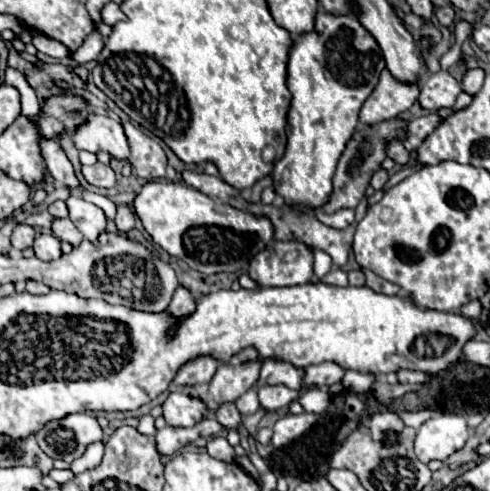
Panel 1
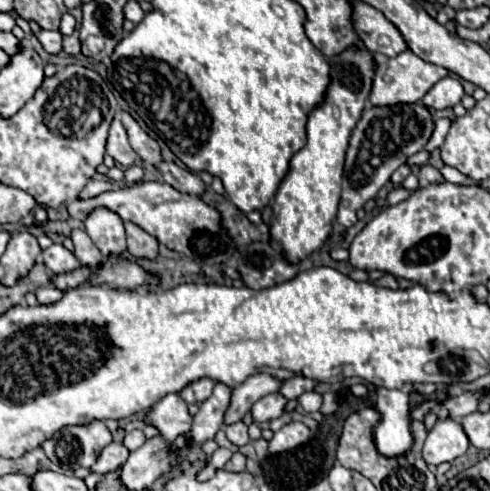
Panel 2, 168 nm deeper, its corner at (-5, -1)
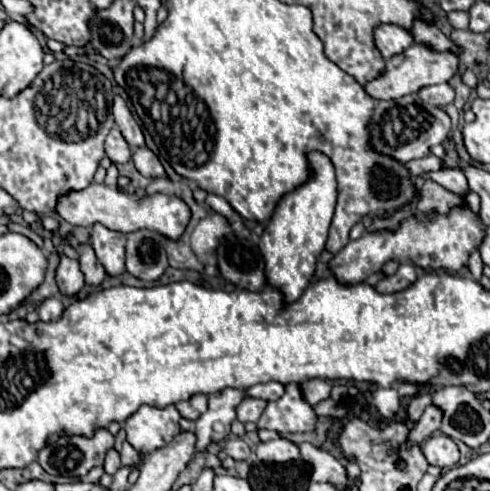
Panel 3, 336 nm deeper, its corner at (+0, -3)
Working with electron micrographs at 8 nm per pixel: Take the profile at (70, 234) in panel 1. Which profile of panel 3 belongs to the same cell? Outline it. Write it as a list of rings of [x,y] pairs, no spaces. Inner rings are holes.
[[[83,243],[83,245],[79,245],[77,251],[79,251],[79,265],[81,265],[81,273],[85,275],[85,283],[99,285],[105,277],[105,269],[97,261],[93,247],[89,243]]]

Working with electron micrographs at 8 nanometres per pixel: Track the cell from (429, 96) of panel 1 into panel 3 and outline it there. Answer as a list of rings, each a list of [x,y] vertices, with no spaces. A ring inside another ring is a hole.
[[[439,83],[439,85],[429,85],[429,87],[423,87],[419,91],[419,97],[429,103],[429,105],[435,105],[435,107],[445,107],[449,103],[453,103],[455,99],[455,91],[449,83]]]

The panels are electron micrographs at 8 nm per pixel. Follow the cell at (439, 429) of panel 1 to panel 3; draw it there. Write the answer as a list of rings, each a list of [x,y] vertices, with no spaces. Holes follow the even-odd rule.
[[[445,433],[431,435],[429,439],[423,441],[421,449],[429,465],[437,465],[441,469],[453,467],[459,461],[459,449],[451,437],[445,437]]]

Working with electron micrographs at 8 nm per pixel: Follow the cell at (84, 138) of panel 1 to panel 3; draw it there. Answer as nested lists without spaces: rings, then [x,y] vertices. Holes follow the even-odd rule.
[[[113,127],[111,133],[109,133],[107,139],[105,139],[105,153],[107,153],[107,157],[109,157],[115,165],[127,163],[127,161],[131,159],[131,149],[129,149],[127,141],[123,139],[123,135],[121,135],[121,131],[119,131],[117,127]]]

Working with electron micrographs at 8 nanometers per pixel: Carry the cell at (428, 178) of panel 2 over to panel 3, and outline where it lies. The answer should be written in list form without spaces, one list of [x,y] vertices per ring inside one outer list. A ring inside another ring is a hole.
[[[425,179],[421,191],[419,191],[419,199],[417,199],[417,211],[421,213],[447,213],[451,207],[461,205],[463,197],[447,191],[445,187],[441,187],[439,183],[435,183],[433,179]]]

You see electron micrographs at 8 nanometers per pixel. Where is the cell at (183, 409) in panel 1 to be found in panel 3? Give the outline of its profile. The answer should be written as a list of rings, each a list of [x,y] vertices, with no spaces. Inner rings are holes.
[[[143,405],[127,419],[127,423],[123,423],[123,427],[127,431],[127,441],[147,455],[167,445],[181,431],[179,419],[181,415],[175,405],[167,405],[163,409]]]

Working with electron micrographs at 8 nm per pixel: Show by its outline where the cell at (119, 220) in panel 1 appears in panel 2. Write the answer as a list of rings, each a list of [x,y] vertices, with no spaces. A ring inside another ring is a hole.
[[[124,223],[124,225],[126,225],[126,237],[128,237],[128,251],[140,259],[156,259],[158,239],[154,239],[140,227],[134,227],[134,223]]]

